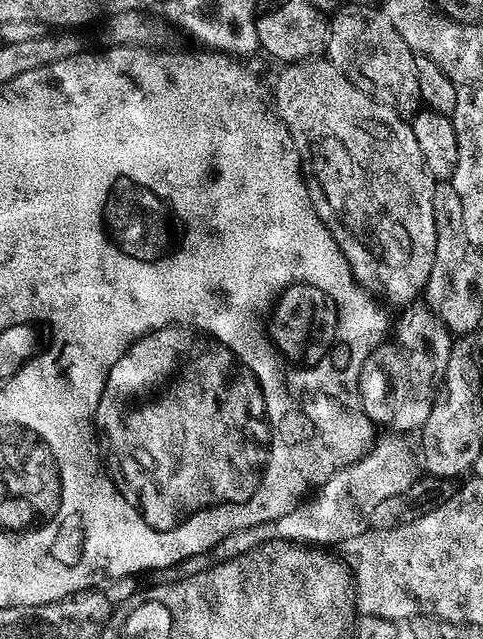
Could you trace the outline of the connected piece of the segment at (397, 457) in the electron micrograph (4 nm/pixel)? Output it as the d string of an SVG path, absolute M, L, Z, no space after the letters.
M397 438L374 441L360 460L335 472L331 480L318 486L312 496L306 497L291 512L251 528L239 528L239 532L231 532L231 536L223 536L223 540L213 546L212 561L226 562L272 542L295 542L310 548L340 547L341 543L351 540L351 536L359 536L370 529L369 517L381 501L407 492L418 478L419 458L414 447L412 450Z

